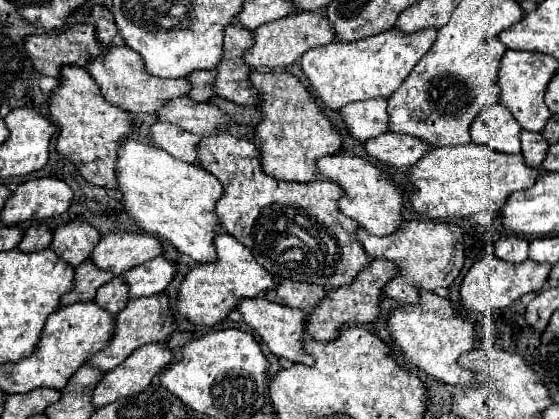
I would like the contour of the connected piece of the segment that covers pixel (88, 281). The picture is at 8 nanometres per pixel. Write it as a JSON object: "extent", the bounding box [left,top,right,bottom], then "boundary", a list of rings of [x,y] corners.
{"extent":[62,259,114,305],"boundary":[[[86,259],[78,269],[76,269],[76,279],[74,279],[74,289],[62,297],[62,305],[72,305],[76,301],[94,301],[98,287],[104,283],[112,281],[114,275],[98,269],[90,259]]]}

